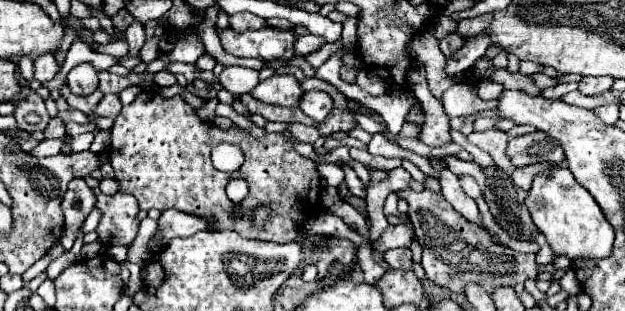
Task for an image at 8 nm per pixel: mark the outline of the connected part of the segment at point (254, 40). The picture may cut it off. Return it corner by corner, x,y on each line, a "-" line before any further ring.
266,27
260,31
218,31
222,47
236,57
256,57
264,61
274,59
292,59
294,57
294,33

